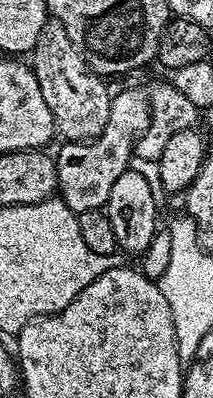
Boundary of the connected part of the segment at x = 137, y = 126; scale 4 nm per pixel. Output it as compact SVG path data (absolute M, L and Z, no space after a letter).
M144 87L125 88L118 96L116 93L109 102L109 121L103 134L93 140L62 143L62 148L55 152L57 192L62 202L75 213L104 209L111 186L130 167L129 159L134 159L137 139L150 128L148 91Z

